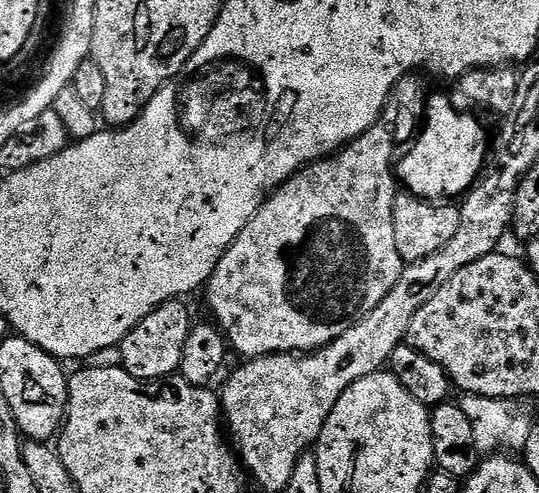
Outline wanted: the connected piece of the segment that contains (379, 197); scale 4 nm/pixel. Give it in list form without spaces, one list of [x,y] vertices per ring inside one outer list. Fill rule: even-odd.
[[[412,72],[406,74],[395,85],[383,106],[383,113],[379,115],[378,122],[374,122],[361,137],[353,139],[348,146],[336,150],[328,158],[322,158],[319,162],[312,162],[304,166],[284,186],[280,186],[263,203],[263,207],[253,216],[253,220],[249,220],[249,224],[245,224],[245,228],[241,228],[237,240],[233,240],[233,244],[225,252],[225,256],[221,256],[213,276],[207,281],[205,295],[207,294],[207,302],[211,305],[212,312],[215,313],[216,319],[214,318],[214,321],[223,331],[223,337],[227,339],[230,349],[234,353],[236,350],[237,353],[244,354],[242,356],[244,359],[250,360],[264,358],[270,354],[306,354],[320,350],[322,346],[328,346],[330,342],[337,340],[345,332],[349,332],[349,328],[353,328],[362,318],[369,316],[369,312],[373,312],[373,308],[377,308],[377,304],[381,304],[381,300],[385,300],[385,296],[389,296],[393,284],[397,284],[397,280],[403,275],[405,269],[405,263],[397,252],[397,239],[393,237],[393,204],[397,193],[399,145],[411,133],[413,133],[412,135],[416,133],[415,121],[418,123],[424,117],[425,103],[429,97],[429,89],[427,90],[426,84],[419,77],[418,73]]]

